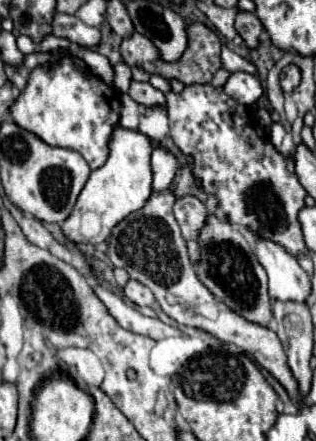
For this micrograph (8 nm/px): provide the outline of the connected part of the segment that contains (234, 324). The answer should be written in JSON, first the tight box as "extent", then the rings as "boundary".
{"extent":[107,188,299,398],"boundary":[[[171,188],[153,192],[141,210],[135,210],[135,214],[129,214],[111,232],[109,248],[107,248],[109,260],[113,262],[113,266],[127,270],[133,280],[139,280],[141,284],[145,284],[155,294],[159,306],[163,308],[167,316],[171,316],[183,326],[205,330],[223,342],[235,344],[247,356],[255,358],[257,364],[269,370],[269,374],[285,386],[291,398],[297,398],[299,388],[287,366],[287,356],[283,352],[283,346],[277,334],[271,328],[255,326],[255,322],[247,322],[247,318],[243,318],[241,314],[227,310],[227,306],[223,306],[223,302],[219,302],[199,282],[187,254],[187,244],[173,216],[173,204],[175,204],[175,194],[171,192]]]}

